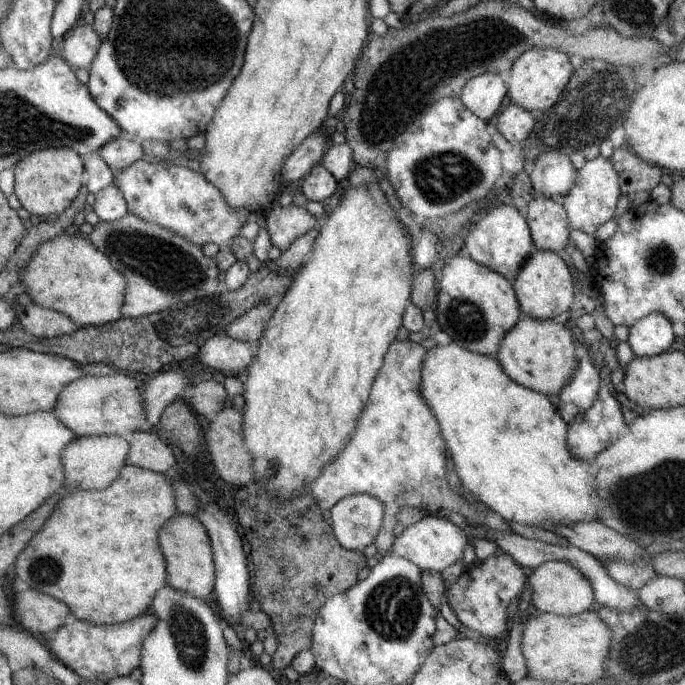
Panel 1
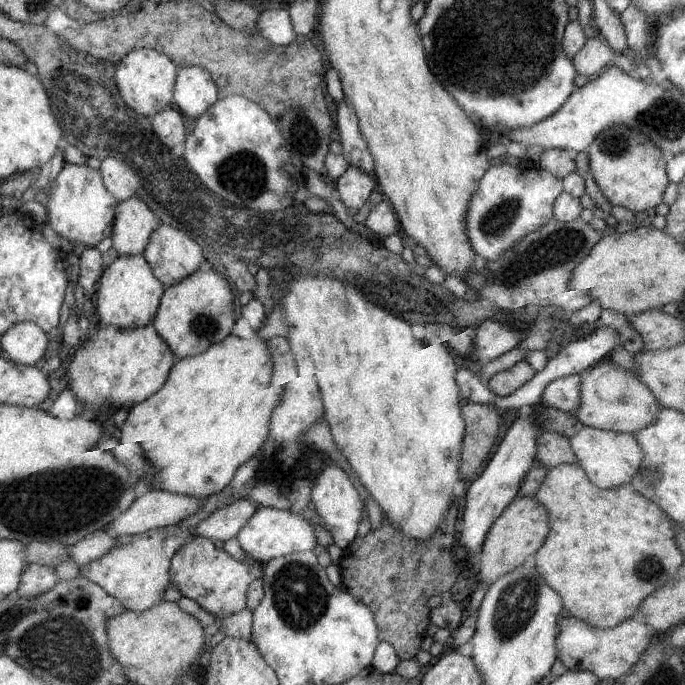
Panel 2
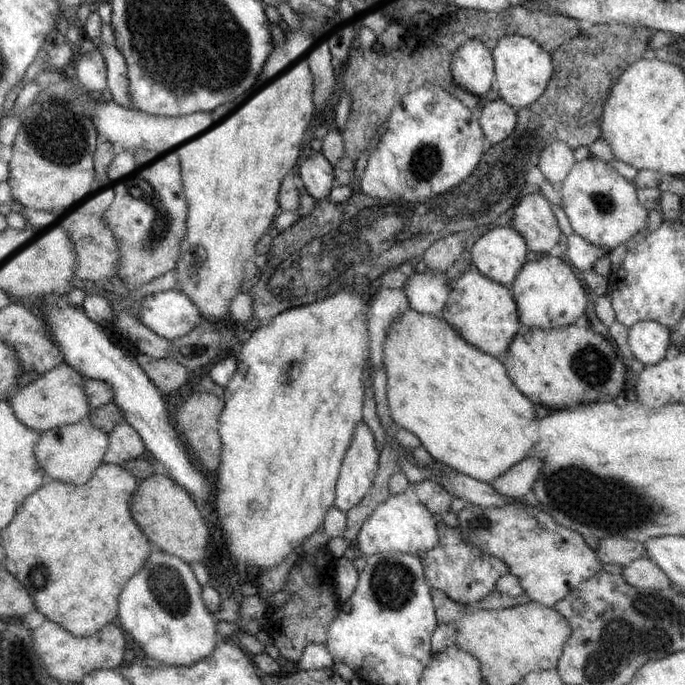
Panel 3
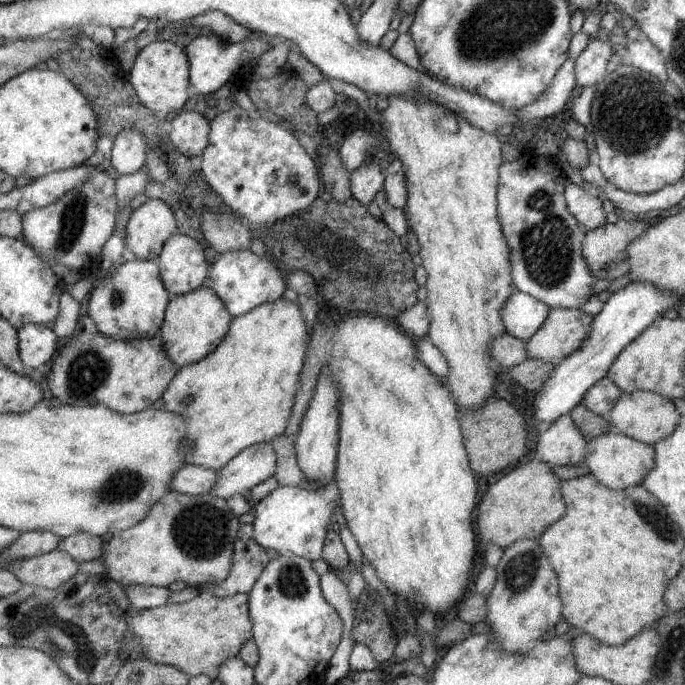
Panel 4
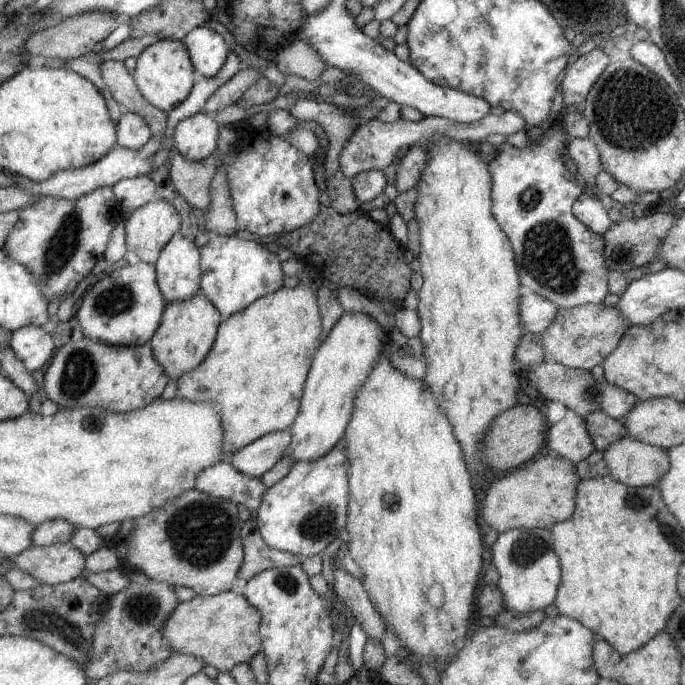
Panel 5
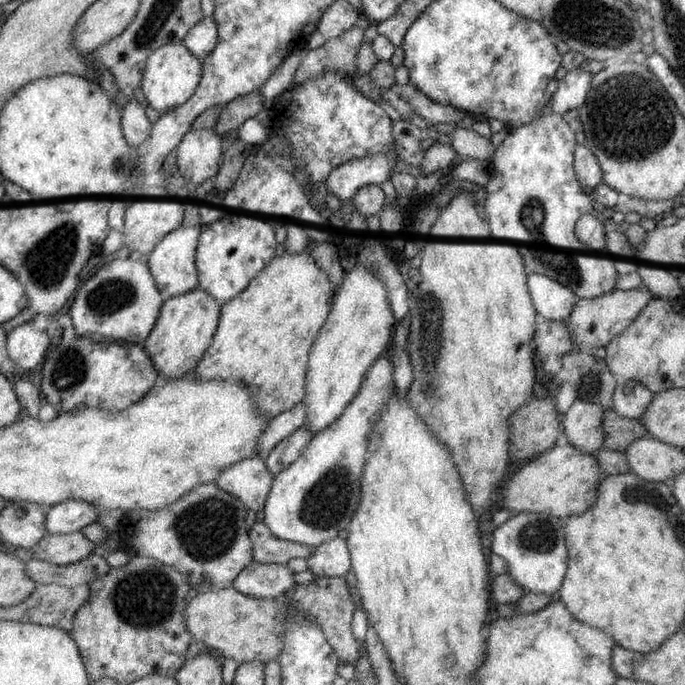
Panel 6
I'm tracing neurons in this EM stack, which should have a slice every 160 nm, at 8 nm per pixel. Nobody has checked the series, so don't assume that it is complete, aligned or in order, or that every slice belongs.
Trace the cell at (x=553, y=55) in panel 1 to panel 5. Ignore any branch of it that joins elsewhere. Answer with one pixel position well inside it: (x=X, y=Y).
(x=165, y=74)

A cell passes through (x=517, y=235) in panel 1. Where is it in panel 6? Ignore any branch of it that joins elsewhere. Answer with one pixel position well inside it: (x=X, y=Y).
(x=174, y=263)

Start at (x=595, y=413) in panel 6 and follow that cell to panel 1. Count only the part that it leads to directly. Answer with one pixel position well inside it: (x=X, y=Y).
(x=148, y=450)

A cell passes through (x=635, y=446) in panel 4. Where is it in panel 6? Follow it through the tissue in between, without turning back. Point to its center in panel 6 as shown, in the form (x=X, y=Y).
(x=647, y=458)

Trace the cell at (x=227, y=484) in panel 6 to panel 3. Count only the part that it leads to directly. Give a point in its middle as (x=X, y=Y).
(x=515, y=482)

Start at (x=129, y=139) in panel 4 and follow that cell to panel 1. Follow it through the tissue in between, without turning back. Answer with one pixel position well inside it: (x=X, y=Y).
(x=553, y=174)

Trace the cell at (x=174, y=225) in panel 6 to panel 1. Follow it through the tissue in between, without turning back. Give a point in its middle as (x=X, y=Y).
(x=546, y=223)

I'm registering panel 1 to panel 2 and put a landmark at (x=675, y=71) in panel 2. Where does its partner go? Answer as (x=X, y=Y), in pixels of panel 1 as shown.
(x=1, y=68)

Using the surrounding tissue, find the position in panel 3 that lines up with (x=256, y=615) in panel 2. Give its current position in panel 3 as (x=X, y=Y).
(x=435, y=616)

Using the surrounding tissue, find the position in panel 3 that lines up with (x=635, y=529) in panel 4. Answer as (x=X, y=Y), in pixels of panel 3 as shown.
(x=45, y=523)

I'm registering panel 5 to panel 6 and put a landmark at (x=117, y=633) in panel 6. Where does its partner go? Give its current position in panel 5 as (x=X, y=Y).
(x=117, y=636)

